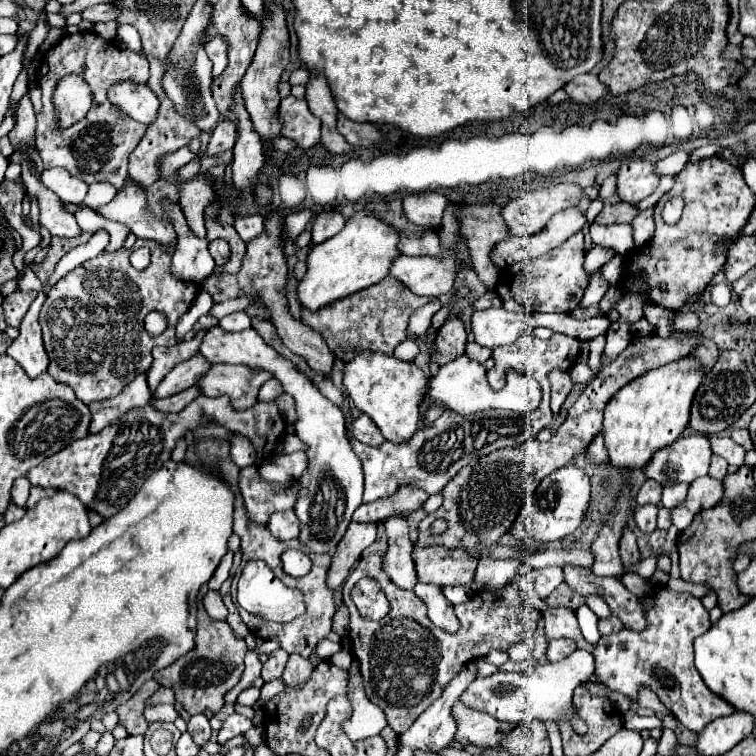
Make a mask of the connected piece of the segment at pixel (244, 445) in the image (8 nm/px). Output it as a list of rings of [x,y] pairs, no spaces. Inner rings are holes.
[[[233,435],[233,439],[231,439],[231,457],[233,457],[233,463],[241,469],[253,465],[255,449],[253,449],[251,441],[241,437],[241,435]]]

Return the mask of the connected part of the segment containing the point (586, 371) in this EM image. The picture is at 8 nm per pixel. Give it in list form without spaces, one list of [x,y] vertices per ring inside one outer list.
[[[575,363],[573,369],[571,369],[569,373],[571,373],[573,383],[589,383],[599,371],[593,371],[593,369],[589,369],[587,365],[579,365],[579,363]]]

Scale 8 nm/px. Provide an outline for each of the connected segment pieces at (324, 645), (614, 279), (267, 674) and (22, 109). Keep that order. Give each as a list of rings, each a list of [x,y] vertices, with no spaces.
[[[321,639],[321,641],[317,643],[317,647],[315,647],[315,653],[317,653],[321,659],[327,659],[327,657],[339,653],[339,649],[341,649],[339,643],[333,643],[333,641],[329,641],[329,639]]]
[[[615,255],[613,257],[613,263],[607,263],[603,265],[603,275],[609,279],[611,285],[617,285],[621,281],[621,271],[623,271],[623,257],[621,255]]]
[[[277,649],[277,651],[269,653],[269,659],[267,659],[267,663],[263,663],[263,671],[261,671],[263,681],[279,679],[281,673],[283,673],[283,669],[285,669],[287,659],[289,659],[289,655],[283,649]]]
[[[29,95],[19,101],[17,109],[17,127],[11,131],[11,143],[17,147],[29,147],[35,143],[35,111]]]

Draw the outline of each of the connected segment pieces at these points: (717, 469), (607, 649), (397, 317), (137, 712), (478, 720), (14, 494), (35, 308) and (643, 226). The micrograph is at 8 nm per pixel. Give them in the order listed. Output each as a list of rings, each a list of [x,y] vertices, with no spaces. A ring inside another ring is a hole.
[[[713,455],[711,467],[709,467],[709,475],[711,475],[711,477],[717,477],[717,479],[723,479],[723,477],[727,475],[727,461],[725,461],[723,457]]]
[[[653,585],[651,591],[643,597],[643,611],[647,619],[647,627],[643,631],[621,629],[619,633],[601,637],[595,643],[593,657],[599,679],[611,691],[623,693],[631,701],[637,699],[639,687],[649,687],[653,693],[657,693],[661,703],[689,731],[695,733],[713,719],[731,715],[735,709],[705,689],[705,683],[693,665],[693,641],[711,627],[709,611],[705,611],[701,601],[691,593],[677,593],[669,591],[667,587]]]
[[[385,277],[383,281],[361,289],[345,299],[339,299],[315,313],[303,309],[301,321],[313,331],[317,331],[329,345],[331,353],[335,353],[335,357],[341,361],[349,361],[355,349],[373,349],[393,355],[395,347],[407,339],[407,325],[411,313],[429,301],[433,299],[419,297],[405,289],[405,285],[401,285],[399,281],[393,281],[393,277]]]
[[[149,679],[141,685],[141,689],[129,699],[125,701],[123,705],[117,707],[117,713],[119,713],[119,723],[127,727],[129,735],[139,735],[139,733],[145,733],[149,723],[147,719],[143,717],[143,709],[145,709],[145,699],[153,695],[153,691],[159,689],[159,683],[155,679]]]
[[[461,703],[453,705],[453,717],[457,721],[455,741],[465,747],[493,747],[501,741],[505,733],[509,733],[509,729],[513,729],[513,725],[501,723],[483,711],[473,711]]]
[[[19,477],[15,483],[13,483],[13,489],[11,489],[11,499],[15,505],[19,507],[25,507],[27,503],[27,497],[29,497],[29,489],[31,489],[31,483],[27,477]]]
[[[39,295],[33,301],[33,305],[29,307],[29,313],[25,315],[19,327],[19,337],[7,349],[7,355],[11,355],[31,379],[45,373],[49,367],[49,357],[43,347],[41,325],[39,325],[39,311],[41,311],[43,301],[45,301],[43,295]]]
[[[647,209],[645,213],[639,213],[639,215],[635,217],[635,221],[631,223],[635,245],[645,245],[645,241],[647,241],[649,237],[653,237],[655,225],[653,225],[653,217],[651,217],[651,215],[653,215],[653,209]]]

